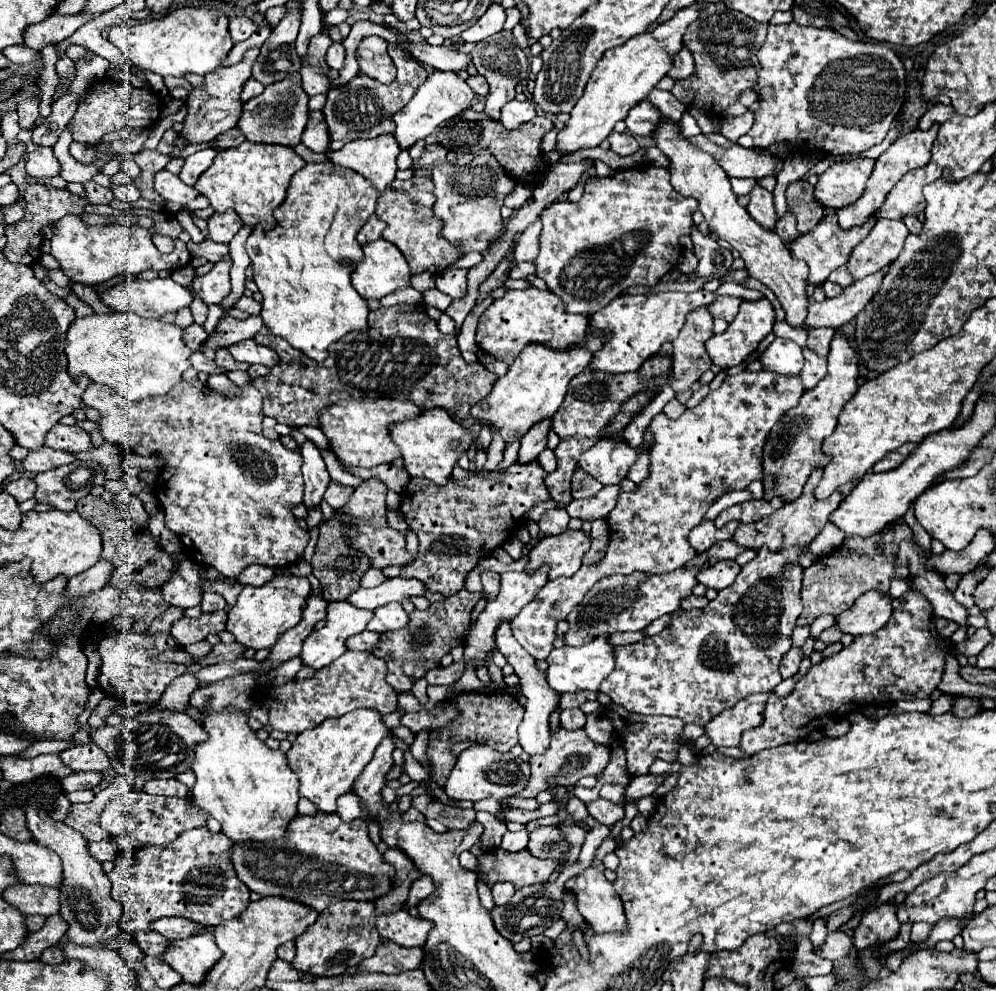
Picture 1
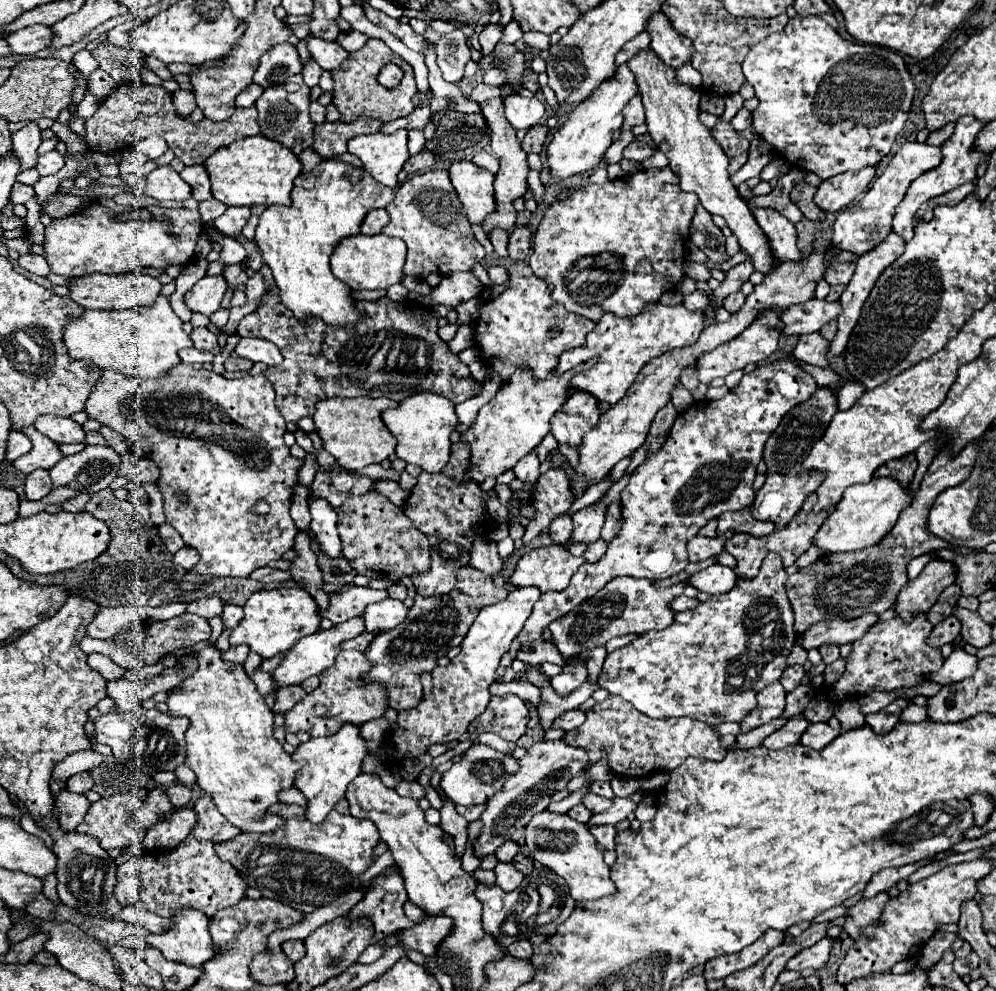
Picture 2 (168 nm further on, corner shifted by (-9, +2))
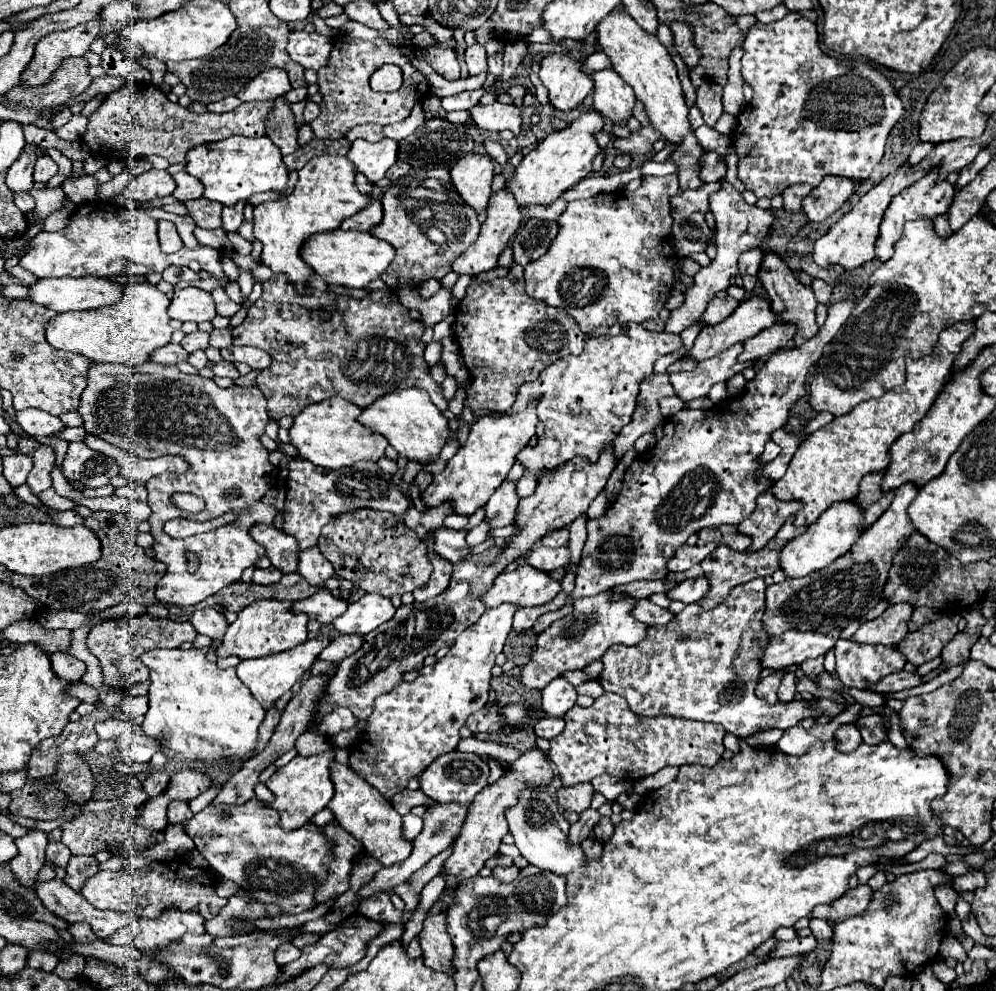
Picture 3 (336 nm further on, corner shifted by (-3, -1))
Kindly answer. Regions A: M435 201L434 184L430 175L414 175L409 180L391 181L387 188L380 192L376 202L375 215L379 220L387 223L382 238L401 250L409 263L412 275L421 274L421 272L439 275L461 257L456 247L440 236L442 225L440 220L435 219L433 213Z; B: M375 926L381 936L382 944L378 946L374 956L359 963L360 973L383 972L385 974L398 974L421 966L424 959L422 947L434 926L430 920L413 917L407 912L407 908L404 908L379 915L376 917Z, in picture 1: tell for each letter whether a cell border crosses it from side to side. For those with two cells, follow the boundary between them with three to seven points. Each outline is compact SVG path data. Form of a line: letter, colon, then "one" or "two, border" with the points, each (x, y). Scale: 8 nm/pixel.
A: one
B: two, border (382, 941), (389, 940), (406, 947), (421, 947)

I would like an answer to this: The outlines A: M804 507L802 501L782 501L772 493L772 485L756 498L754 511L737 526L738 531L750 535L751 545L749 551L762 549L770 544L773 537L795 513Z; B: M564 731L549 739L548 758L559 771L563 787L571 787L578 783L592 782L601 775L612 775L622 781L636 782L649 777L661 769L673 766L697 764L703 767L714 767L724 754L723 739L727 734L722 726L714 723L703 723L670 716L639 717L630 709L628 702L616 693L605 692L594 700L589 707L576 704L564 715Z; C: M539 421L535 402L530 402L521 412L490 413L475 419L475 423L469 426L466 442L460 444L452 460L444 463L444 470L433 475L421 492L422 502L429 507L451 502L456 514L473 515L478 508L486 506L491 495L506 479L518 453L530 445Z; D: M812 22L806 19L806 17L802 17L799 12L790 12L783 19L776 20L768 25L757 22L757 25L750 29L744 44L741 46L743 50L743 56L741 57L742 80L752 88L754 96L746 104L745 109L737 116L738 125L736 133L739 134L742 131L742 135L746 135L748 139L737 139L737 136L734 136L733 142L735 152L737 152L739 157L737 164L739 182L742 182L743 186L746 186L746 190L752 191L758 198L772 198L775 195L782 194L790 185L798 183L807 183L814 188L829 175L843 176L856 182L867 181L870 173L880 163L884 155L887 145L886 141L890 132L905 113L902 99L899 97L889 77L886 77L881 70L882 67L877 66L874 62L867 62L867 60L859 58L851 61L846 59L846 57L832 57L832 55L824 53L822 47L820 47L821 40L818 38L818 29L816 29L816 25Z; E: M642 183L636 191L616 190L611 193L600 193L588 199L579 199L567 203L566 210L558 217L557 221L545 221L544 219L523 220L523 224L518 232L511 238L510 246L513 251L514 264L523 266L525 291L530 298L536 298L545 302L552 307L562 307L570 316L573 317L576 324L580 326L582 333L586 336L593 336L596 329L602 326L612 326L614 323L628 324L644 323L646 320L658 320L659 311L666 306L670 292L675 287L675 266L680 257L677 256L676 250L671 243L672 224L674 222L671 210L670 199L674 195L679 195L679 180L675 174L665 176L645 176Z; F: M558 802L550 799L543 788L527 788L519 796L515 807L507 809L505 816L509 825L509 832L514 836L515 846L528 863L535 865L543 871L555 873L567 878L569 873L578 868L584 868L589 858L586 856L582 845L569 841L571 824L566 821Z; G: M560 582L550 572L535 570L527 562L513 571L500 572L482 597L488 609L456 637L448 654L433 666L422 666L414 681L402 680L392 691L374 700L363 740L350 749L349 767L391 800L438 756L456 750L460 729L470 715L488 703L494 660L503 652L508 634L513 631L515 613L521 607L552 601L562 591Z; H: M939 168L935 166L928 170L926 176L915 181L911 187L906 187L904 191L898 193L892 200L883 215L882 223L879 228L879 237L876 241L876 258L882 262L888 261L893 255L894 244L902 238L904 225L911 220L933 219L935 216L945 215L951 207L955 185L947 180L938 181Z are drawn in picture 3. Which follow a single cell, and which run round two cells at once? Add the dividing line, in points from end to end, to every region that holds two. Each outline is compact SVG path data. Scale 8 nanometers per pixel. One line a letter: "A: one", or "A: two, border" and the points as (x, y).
A: one
B: one
C: one
D: one
E: two, border (556, 221), (556, 233), (546, 250), (523, 266)
F: one
G: two, border (519, 607), (507, 601), (488, 608)
H: one

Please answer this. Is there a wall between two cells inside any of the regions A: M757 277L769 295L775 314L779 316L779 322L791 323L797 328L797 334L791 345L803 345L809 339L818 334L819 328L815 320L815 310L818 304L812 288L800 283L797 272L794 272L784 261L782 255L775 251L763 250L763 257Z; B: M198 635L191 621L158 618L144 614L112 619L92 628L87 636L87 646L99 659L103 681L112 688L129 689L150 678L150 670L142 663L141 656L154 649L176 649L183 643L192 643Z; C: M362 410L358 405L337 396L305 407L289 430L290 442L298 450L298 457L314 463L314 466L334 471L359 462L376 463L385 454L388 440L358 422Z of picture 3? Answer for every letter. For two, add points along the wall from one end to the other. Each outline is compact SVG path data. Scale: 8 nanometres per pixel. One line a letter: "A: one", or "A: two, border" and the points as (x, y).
A: one
B: one
C: one

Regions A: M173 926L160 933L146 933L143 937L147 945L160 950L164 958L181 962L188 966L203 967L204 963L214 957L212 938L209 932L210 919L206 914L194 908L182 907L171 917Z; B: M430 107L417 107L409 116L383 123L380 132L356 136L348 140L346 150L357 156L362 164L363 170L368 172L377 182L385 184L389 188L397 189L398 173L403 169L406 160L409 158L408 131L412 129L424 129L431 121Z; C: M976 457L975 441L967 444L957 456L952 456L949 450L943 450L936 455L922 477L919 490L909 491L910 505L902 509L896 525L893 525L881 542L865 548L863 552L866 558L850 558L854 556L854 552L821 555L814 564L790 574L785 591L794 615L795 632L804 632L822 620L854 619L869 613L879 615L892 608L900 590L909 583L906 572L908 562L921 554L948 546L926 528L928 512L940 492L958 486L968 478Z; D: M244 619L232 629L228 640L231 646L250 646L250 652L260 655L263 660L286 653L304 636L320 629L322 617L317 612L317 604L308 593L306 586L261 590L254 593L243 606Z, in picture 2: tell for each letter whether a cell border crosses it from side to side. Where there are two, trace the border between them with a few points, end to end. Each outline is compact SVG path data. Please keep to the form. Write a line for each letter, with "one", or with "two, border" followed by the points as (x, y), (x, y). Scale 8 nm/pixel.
A: one
B: two, border (407, 131), (404, 128), (400, 128), (391, 133), (380, 132)
C: one
D: one

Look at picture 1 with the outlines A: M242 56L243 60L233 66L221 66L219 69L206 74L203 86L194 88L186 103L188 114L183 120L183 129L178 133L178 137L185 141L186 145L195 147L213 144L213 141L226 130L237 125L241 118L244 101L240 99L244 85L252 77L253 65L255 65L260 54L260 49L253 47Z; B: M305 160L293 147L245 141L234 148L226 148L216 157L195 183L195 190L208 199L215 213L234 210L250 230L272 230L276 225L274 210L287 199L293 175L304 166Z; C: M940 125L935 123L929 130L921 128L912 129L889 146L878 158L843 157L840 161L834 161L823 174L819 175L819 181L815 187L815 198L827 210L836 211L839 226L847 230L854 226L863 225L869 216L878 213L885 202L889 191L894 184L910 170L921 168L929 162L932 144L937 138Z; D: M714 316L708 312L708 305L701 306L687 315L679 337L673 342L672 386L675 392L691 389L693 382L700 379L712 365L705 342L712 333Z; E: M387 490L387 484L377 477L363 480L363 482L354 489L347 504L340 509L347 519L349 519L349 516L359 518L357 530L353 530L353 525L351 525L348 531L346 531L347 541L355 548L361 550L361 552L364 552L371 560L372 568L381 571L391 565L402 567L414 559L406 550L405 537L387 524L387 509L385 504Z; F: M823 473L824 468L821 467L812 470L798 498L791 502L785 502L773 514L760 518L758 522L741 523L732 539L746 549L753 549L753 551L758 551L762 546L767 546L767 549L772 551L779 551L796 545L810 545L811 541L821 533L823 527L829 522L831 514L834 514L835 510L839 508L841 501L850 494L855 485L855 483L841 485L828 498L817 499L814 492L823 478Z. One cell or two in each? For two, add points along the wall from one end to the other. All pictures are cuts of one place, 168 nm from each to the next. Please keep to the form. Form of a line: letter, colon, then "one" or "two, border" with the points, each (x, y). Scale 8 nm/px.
A: one
B: one
C: two, border (876, 159), (858, 198), (836, 211)
D: one
E: one
F: one

